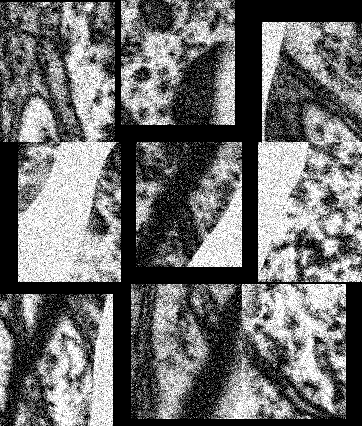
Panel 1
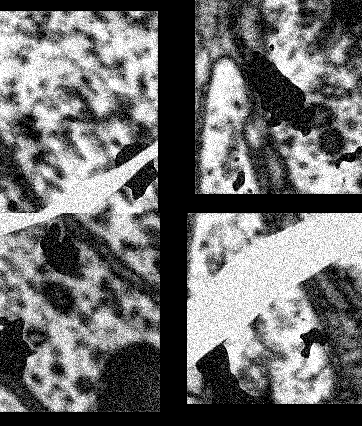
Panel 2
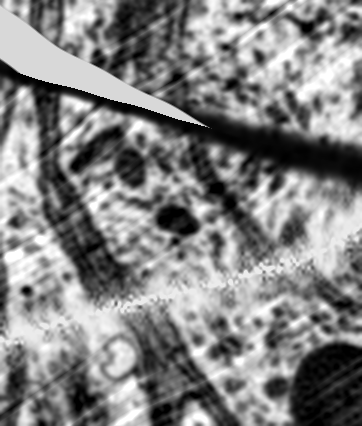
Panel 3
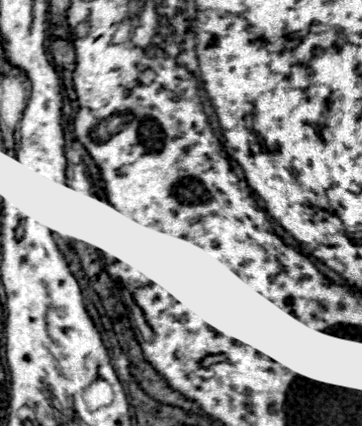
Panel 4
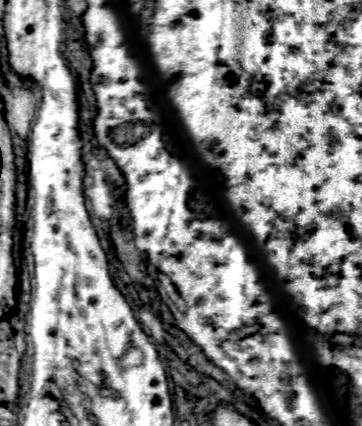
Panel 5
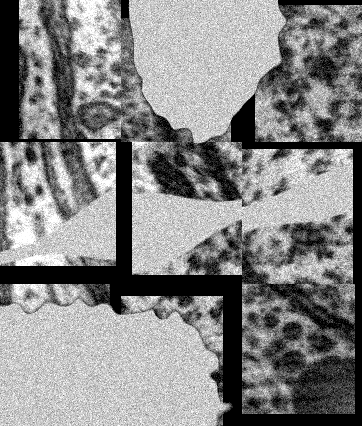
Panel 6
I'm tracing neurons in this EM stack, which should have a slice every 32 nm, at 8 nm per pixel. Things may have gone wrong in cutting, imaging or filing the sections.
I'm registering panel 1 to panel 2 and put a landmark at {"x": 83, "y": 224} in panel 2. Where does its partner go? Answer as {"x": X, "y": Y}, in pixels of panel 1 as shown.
{"x": 264, "y": 364}

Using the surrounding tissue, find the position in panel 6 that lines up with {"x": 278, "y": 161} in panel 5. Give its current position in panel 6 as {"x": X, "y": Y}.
{"x": 307, "y": 136}

